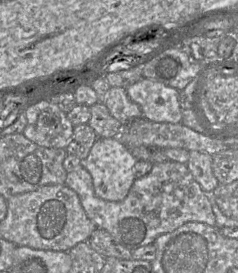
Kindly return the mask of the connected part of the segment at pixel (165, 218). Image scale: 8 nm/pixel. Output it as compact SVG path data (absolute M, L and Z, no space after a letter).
M168 160L153 164L148 174L134 180L127 197L121 202L97 197L92 177L82 164L67 173L64 184L77 193L87 217L96 228L106 230L131 251L153 243L158 236L172 232L188 222L216 226L211 195L202 190L187 165L183 163Z

